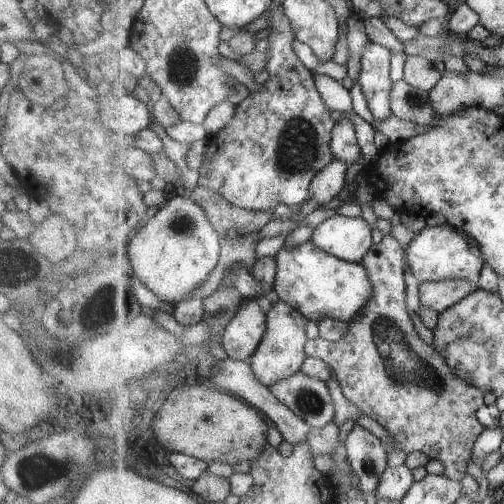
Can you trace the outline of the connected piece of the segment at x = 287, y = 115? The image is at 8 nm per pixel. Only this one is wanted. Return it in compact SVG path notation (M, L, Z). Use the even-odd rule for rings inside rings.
M284 6L274 9L269 22L271 47L267 70L271 77L263 85L264 90L261 88L250 92L238 105L232 122L208 141L205 158L198 170L198 185L222 194L236 206L253 211L274 210L284 202L292 206L304 206L305 202L312 198L313 180L336 160L333 151L333 130L337 126L338 118L334 116L334 111L326 106L324 97L318 90L316 73L296 54L294 42L299 38L287 10Z

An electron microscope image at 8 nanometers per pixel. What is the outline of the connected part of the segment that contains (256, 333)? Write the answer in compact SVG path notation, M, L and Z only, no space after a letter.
M254 299L245 301L240 312L222 334L223 346L228 356L239 361L250 362L261 347L264 334L268 332L267 312Z

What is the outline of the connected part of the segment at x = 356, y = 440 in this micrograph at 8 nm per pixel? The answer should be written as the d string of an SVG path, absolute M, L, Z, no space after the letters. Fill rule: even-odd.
M359 423L345 440L348 460L361 478L361 487L367 494L377 492L382 475L388 468L390 449L384 441Z

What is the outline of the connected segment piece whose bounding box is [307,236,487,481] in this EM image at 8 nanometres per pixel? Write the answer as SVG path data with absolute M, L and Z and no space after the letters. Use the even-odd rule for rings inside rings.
M386 236L381 243L375 244L372 250L360 263L365 265L369 270L369 277L374 283L374 296L370 299L370 302L366 305L365 311L362 311L352 322L349 333L341 341L330 341L322 336L318 336L316 339L310 339L307 344L307 351L310 357L318 357L325 360L335 372L335 379L337 380L339 387L343 395L352 403L358 406L363 413L369 415L373 419L376 419L380 424L383 424L396 438L399 440L399 446L401 450L410 454L414 450L419 450L426 454L430 459L441 460L446 467L446 475L450 475L459 481L464 476L466 470L466 464L468 464L468 458L472 456L472 452L475 450L477 440L480 438L482 432L487 428L484 427L480 420L478 420L478 410L484 400L485 393L482 389L468 384L462 377L459 377L455 370L445 359L445 356L437 349L436 346L428 346L422 336L418 334L416 330L416 324L414 324L414 318L408 312L408 306L406 305L406 298L408 298L408 284L406 284L406 267L407 267L407 250L404 250L404 246L392 238L392 236Z

